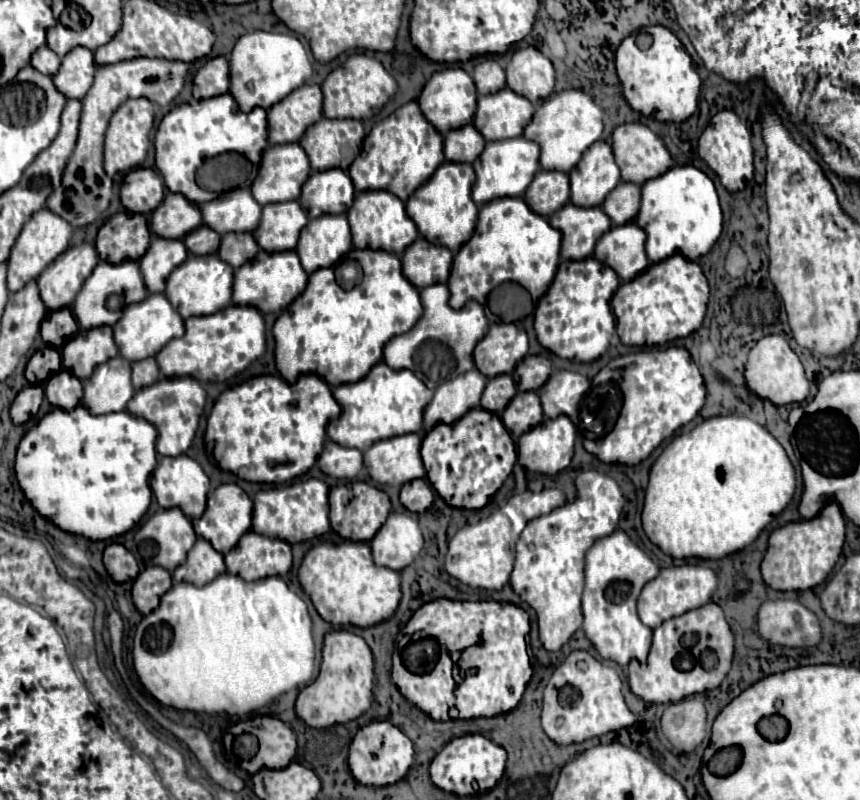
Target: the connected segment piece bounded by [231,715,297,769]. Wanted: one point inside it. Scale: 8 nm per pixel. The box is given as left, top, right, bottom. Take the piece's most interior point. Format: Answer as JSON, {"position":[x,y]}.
{"position":[277,744]}

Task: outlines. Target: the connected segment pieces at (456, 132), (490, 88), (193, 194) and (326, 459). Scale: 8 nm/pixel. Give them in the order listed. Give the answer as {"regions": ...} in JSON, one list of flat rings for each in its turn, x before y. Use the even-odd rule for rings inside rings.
{"regions":[[[465,125,461,129,453,129,445,135,445,159,455,161,455,163,473,163,479,155,481,149,485,147,485,139,473,125]],[[483,61,475,67,473,81,477,85,477,93,495,93,497,89,505,87,505,71,499,67,497,61]],[[231,93,177,105,163,117,155,133,157,169,163,175,167,189,189,197,189,201,197,205,211,201,211,193,205,193,195,183,195,171,205,159,225,151,237,151,243,153,253,165,257,165,261,161,261,153,265,151,265,147,267,147,265,109,257,107,251,113,243,113,237,107]],[[327,439,317,463,321,471,329,477,353,479,363,467,363,453,359,449,341,447,335,441]]]}

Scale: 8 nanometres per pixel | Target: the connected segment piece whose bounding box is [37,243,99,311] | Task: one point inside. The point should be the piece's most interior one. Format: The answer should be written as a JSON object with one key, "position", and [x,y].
{"position":[59,283]}

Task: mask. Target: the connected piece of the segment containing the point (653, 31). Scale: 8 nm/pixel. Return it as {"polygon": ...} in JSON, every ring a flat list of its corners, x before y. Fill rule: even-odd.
{"polygon":[[653,25,645,27,643,33,649,33,653,37,653,43,647,49,639,49,635,43,637,35,629,35,627,39,623,39,615,53,615,65,617,75,621,79,623,95,627,103,645,117,681,123,687,117,691,117,697,109,701,79,693,69,691,57,687,55,685,47,667,27]]}

